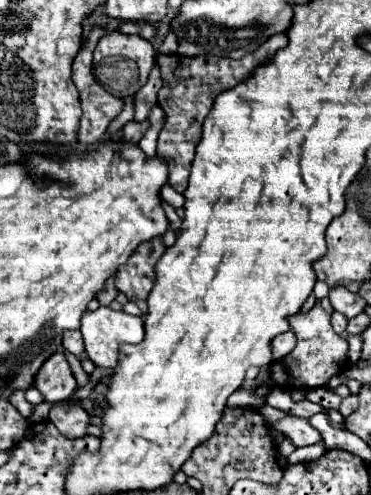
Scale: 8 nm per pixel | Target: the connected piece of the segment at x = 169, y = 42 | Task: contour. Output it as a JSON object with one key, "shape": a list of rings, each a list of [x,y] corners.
{"shape":[[[169,31],[166,38],[164,39],[164,43],[160,45],[160,49],[158,49],[156,57],[158,57],[158,55],[174,55],[177,53],[177,49],[178,39],[172,31]]]}

